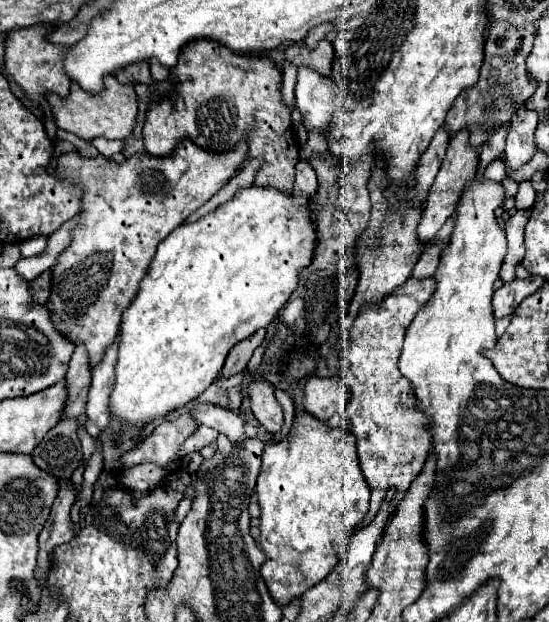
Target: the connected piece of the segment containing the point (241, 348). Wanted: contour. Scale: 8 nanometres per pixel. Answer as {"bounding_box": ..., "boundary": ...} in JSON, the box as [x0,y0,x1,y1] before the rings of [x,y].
{"bounding_box":[221,329,265,377],"boundary":[[[259,329],[257,333],[253,333],[253,335],[247,337],[245,341],[237,343],[237,345],[229,351],[229,355],[227,355],[227,359],[225,359],[225,365],[223,365],[223,369],[221,369],[221,375],[223,375],[223,377],[231,377],[231,375],[241,373],[241,371],[247,367],[253,351],[263,343],[263,337],[265,337],[265,329]]]}

